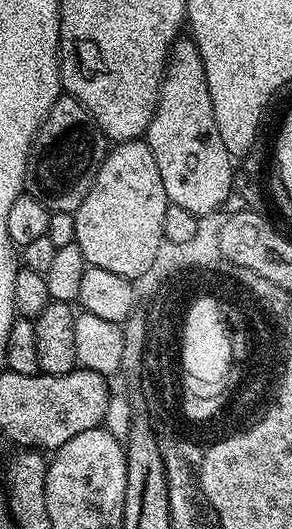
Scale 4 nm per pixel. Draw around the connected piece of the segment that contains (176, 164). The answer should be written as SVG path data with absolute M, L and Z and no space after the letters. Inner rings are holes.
M177 38L168 52L160 100L148 126L146 142L154 153L154 161L158 161L169 204L182 206L197 217L209 216L225 206L223 203L233 194L234 159L222 145L222 133L218 133L206 85L206 69L191 38Z

